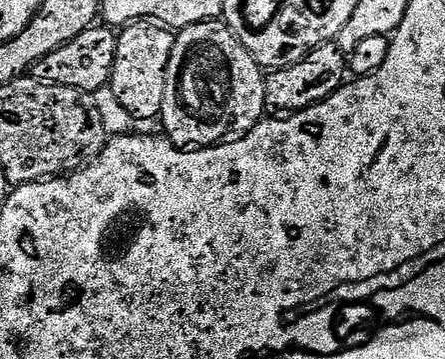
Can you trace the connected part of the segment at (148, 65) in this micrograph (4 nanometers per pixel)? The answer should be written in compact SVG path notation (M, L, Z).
M140 20L124 26L117 34L117 60L113 60L110 88L113 96L135 119L158 119L166 100L165 84L171 53L175 47L175 34L168 27L151 20Z

